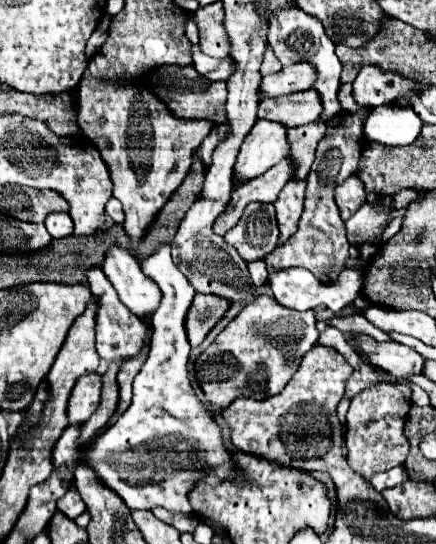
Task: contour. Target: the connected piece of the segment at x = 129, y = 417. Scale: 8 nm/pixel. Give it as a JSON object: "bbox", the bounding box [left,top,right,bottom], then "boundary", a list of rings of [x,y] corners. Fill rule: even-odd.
{"bbox":[51,243,235,515],"boundary":[[[161,243],[153,255],[145,257],[141,271],[159,285],[163,301],[151,317],[151,349],[133,381],[131,405],[111,427],[103,429],[87,445],[79,443],[81,425],[67,425],[51,457],[55,471],[67,467],[75,473],[77,465],[89,465],[99,481],[117,493],[129,509],[149,511],[153,507],[165,507],[167,511],[189,515],[191,505],[187,493],[193,485],[205,477],[207,471],[213,471],[219,479],[229,479],[235,475],[235,465],[221,443],[219,427],[213,423],[209,409],[195,397],[187,377],[191,345],[185,337],[185,313],[189,311],[189,303],[193,303],[195,291],[171,261],[171,243]]]}

